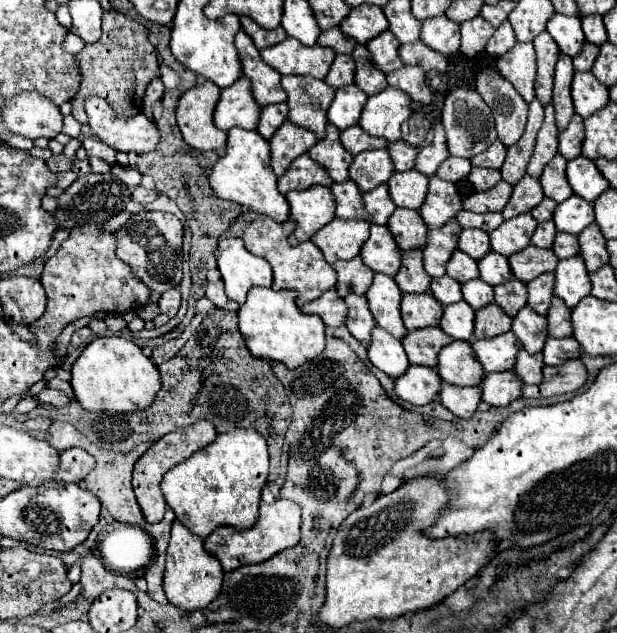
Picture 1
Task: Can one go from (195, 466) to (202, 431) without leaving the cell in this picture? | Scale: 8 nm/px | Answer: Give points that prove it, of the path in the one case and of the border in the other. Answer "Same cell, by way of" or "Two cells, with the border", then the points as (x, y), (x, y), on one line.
Two cells, with the border (168, 507), (160, 487), (163, 476), (173, 466), (188, 460), (195, 452), (209, 447), (209, 444), (212, 444), (217, 439), (218, 434)

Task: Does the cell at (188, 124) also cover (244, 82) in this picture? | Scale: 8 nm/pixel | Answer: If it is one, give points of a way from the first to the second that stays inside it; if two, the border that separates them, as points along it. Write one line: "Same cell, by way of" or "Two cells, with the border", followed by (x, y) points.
Two cells, with the border (222, 89), (219, 103), (217, 104), (217, 107), (214, 111), (214, 123), (215, 126), (217, 126), (217, 128), (220, 128), (224, 131), (228, 131)

